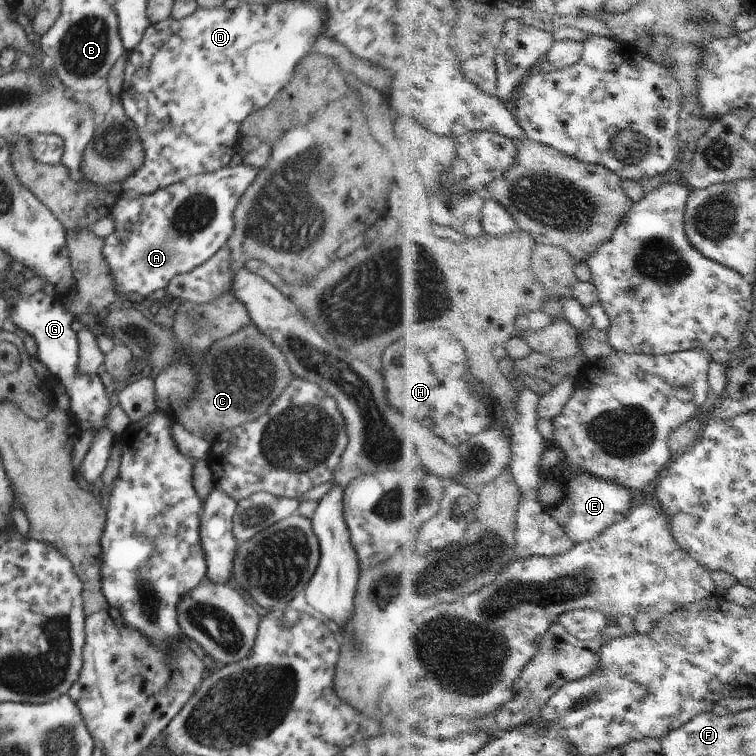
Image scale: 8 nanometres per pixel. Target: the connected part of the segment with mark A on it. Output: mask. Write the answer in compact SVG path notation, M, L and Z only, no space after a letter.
M241 163L235 167L217 170L213 173L199 174L165 189L157 190L145 197L130 199L122 196L116 200L110 214L115 218L115 230L102 240L103 256L110 265L115 289L120 295L149 294L166 289L176 275L191 274L198 270L211 256L224 246L234 230L234 211L242 195L250 188L256 178L259 167Z

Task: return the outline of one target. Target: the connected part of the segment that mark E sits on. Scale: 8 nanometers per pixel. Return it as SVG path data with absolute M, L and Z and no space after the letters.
M584 473L581 477L569 483L562 481L561 485L565 492L564 499L572 501L574 505L574 515L565 529L576 545L600 536L609 526L612 526L618 520L622 520L624 510L633 510L630 508L635 507L632 499L634 496L632 496L629 488L593 477L588 473Z

